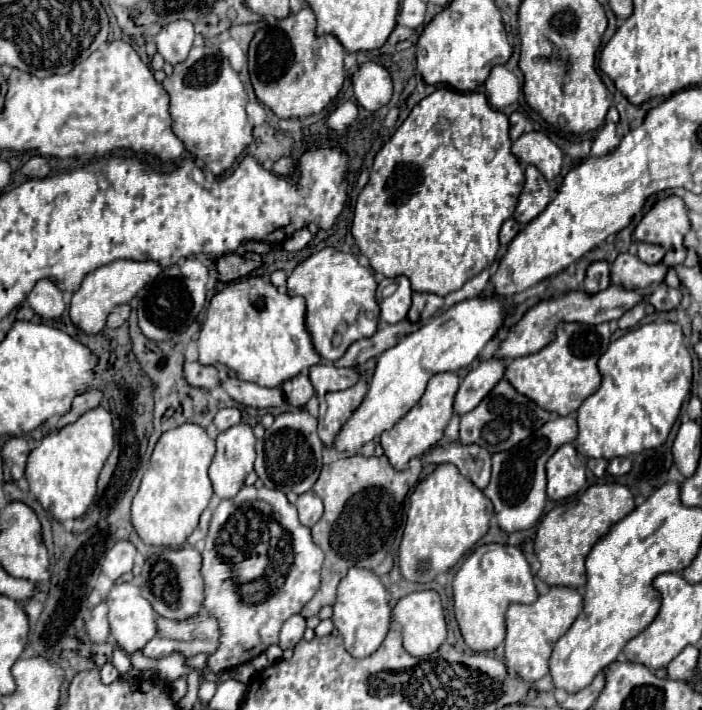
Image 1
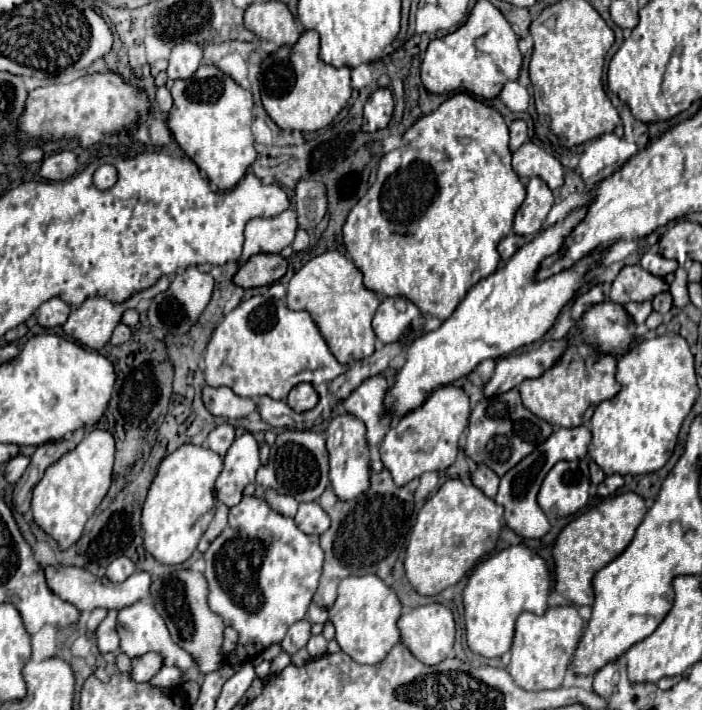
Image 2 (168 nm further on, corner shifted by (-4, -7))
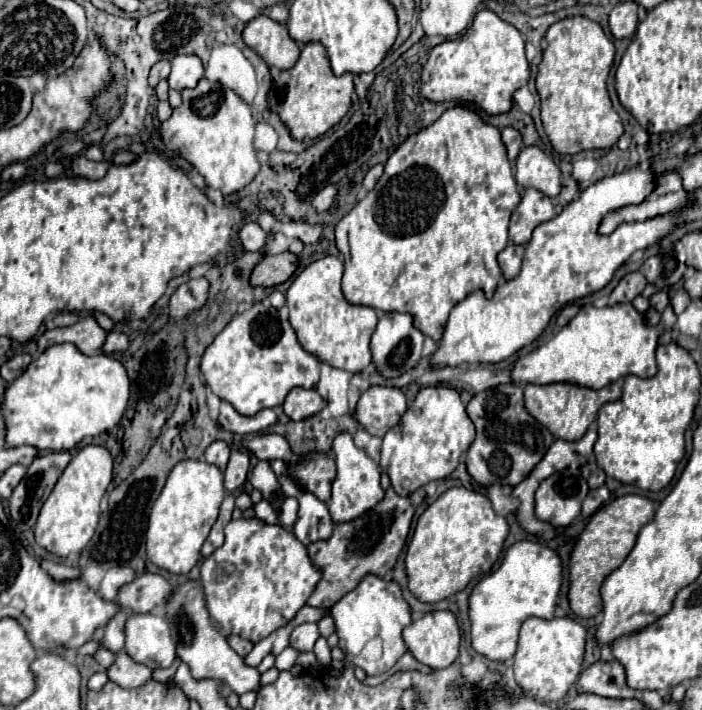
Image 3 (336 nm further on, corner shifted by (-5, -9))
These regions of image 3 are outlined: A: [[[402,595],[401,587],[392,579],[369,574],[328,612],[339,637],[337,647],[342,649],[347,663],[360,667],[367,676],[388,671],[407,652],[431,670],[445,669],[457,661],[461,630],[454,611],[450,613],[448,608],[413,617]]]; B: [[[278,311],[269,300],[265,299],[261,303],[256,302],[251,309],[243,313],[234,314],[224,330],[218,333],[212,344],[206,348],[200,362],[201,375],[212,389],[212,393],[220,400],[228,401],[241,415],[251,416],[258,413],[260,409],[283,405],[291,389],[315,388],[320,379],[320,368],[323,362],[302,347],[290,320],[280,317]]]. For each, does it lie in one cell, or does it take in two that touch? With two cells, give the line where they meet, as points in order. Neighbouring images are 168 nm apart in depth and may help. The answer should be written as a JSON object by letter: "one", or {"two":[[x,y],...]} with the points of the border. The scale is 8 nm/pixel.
{"A":{"two":[[414,617],[402,630],[402,639],[408,651]]},"B":"one"}

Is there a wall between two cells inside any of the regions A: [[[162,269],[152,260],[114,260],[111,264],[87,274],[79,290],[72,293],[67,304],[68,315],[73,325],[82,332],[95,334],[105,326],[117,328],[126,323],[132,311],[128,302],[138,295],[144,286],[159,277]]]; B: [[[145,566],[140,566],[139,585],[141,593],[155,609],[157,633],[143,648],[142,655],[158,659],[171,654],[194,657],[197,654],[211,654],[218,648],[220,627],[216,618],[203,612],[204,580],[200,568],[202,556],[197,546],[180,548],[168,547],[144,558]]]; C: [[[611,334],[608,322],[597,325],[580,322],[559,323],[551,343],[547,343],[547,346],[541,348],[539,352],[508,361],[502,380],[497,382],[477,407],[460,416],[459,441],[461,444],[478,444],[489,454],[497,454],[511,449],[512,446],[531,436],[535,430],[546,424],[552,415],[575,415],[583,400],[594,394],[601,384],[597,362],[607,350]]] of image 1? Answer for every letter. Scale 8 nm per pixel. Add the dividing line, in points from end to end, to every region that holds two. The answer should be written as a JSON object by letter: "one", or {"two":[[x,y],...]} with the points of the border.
{"A":{"two":[[127,303],[120,303],[107,316],[105,320],[106,325]]},"B":{"two":[[202,612],[181,620],[171,619],[162,615],[158,616]]},"C":{"two":[[504,376],[520,393],[532,399],[551,415]]}}

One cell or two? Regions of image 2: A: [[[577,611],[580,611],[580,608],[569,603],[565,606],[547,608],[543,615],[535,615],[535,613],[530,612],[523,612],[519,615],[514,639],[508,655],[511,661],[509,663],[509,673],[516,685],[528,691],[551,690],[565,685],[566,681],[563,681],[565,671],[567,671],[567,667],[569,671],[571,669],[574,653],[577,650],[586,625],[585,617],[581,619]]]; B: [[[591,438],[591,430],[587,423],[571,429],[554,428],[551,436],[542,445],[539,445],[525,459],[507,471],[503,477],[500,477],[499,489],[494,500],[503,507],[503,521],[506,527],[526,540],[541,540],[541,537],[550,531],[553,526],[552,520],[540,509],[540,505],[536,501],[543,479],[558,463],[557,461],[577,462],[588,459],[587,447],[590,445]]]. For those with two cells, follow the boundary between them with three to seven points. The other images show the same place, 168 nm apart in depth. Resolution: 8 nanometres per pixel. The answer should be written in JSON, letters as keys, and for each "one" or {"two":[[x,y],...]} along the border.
{"A":"one","B":"one"}

